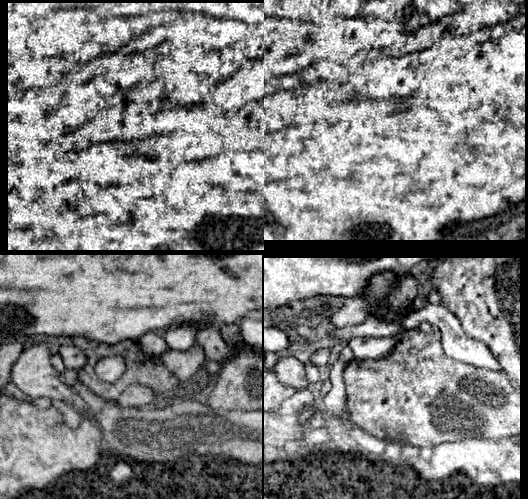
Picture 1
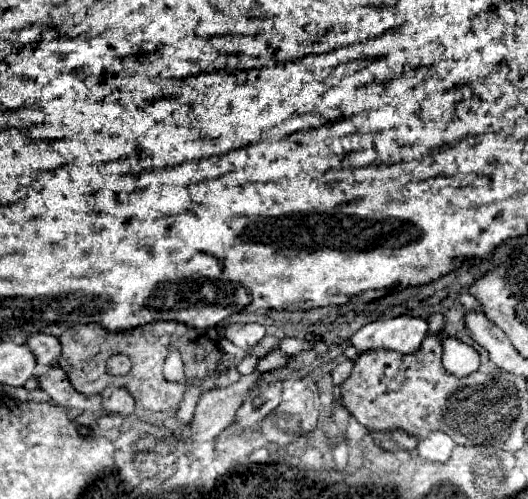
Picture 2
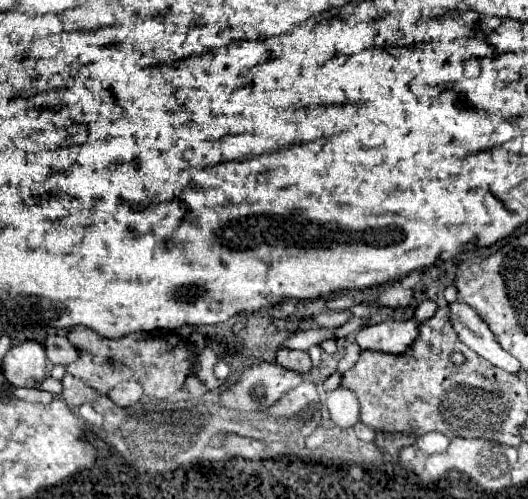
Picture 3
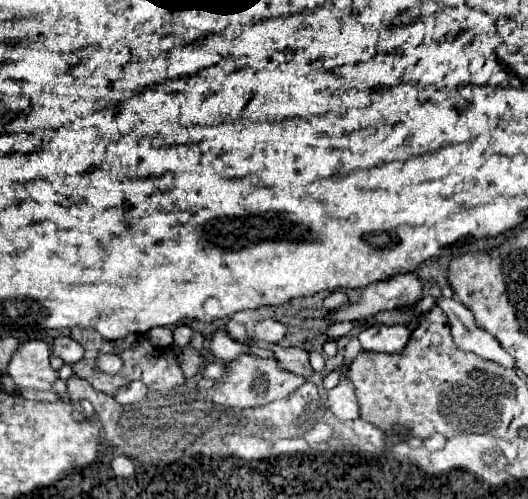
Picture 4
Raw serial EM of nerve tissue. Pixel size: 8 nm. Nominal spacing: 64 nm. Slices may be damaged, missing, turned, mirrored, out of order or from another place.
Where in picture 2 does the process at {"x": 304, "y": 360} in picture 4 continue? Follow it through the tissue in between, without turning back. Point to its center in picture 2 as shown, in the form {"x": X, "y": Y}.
{"x": 276, "y": 360}

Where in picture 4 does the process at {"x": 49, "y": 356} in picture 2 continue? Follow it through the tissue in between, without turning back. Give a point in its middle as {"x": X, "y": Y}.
{"x": 65, "y": 347}

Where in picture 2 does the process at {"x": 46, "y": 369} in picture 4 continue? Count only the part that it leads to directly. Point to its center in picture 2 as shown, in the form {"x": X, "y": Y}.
{"x": 12, "y": 364}

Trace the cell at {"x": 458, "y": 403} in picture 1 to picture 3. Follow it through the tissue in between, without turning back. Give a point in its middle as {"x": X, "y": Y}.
{"x": 415, "y": 393}

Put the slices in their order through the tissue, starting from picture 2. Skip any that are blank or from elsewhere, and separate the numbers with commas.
2, 3, 4, 1

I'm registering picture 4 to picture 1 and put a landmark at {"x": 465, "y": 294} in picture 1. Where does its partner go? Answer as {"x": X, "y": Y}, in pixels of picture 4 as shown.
{"x": 473, "y": 286}

